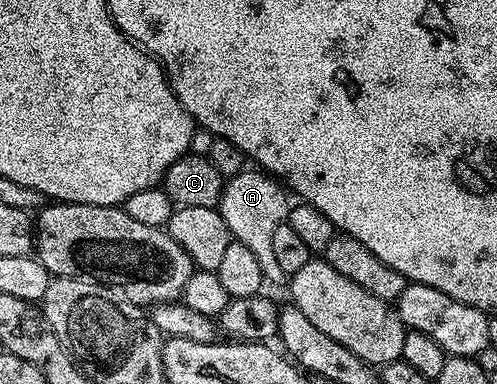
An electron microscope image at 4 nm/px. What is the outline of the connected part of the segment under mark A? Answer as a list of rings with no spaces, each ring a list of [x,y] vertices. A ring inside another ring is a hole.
[[[245,168],[230,177],[222,187],[218,200],[218,212],[227,223],[230,237],[243,242],[259,261],[260,269],[268,283],[282,284],[287,275],[279,267],[272,247],[273,233],[277,226],[288,219],[291,207],[284,187],[267,172],[257,168]]]

